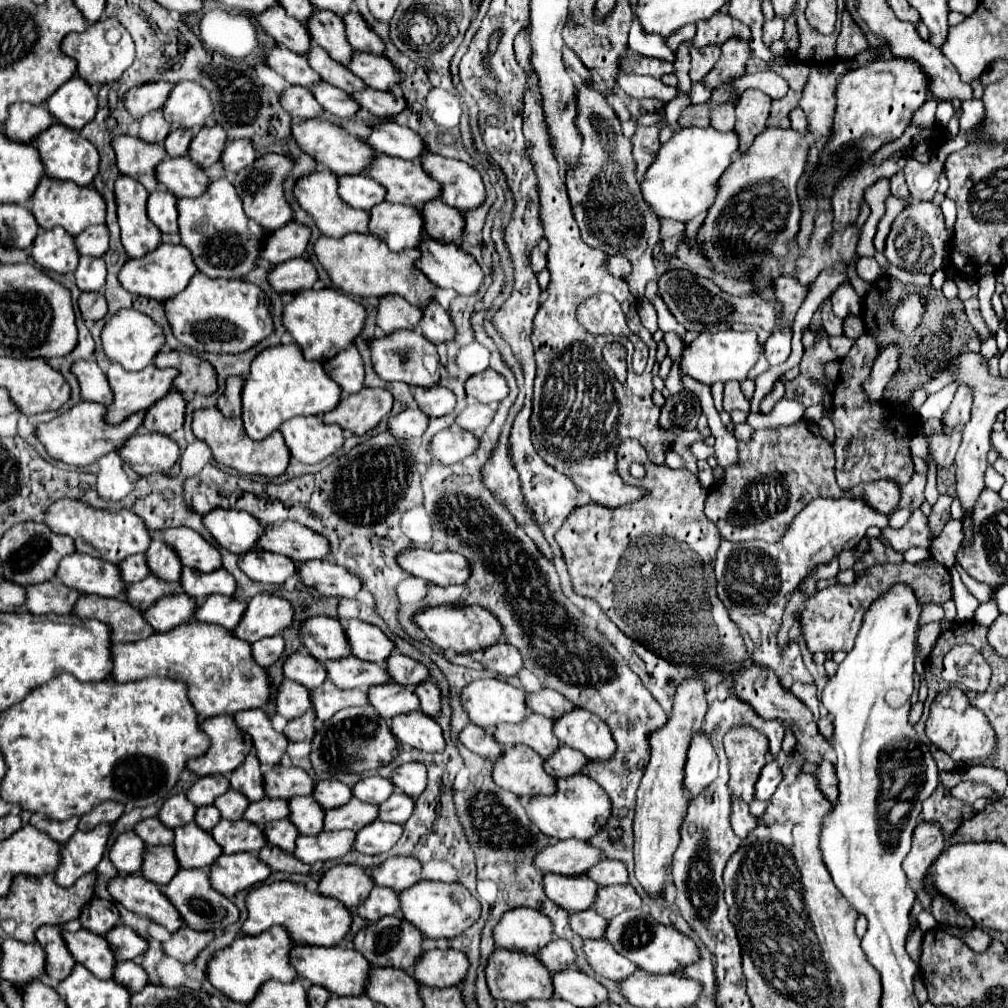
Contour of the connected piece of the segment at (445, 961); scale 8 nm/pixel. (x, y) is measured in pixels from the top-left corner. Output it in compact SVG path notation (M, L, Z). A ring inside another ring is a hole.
M427 950L415 964L415 980L425 986L443 988L463 982L469 970L469 958L461 950Z

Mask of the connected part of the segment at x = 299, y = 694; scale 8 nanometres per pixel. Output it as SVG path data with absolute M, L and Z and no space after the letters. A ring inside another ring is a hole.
M291 680L281 682L277 692L277 714L285 716L287 720L293 720L303 716L303 712L307 712L311 706L311 692L307 688Z

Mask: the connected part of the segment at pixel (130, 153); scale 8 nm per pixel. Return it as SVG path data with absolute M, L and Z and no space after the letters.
M125 134L113 138L113 148L121 174L139 180L147 192L155 192L159 188L159 182L155 180L155 168L167 158L167 152L161 144L147 144L137 136Z

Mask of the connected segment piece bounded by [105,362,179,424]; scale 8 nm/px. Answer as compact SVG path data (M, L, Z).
M111 364L111 368L107 370L107 378L109 378L109 384L113 388L113 394L115 394L115 400L111 406L107 406L107 422L111 424L119 424L123 422L127 416L139 412L139 410L147 410L151 408L157 400L161 400L171 388L173 388L173 380L177 378L179 370L175 368L157 368L155 364L139 370L139 372L127 372L121 364Z

